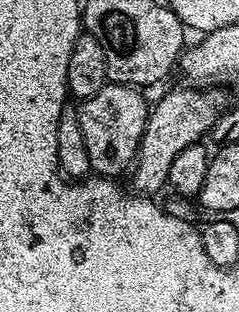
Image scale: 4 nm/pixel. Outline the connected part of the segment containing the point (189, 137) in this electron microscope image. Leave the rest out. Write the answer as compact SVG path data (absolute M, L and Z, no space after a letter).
M209 89L189 90L193 91L169 91L157 104L152 104L137 150L137 158L131 168L134 192L146 197L156 196L156 191L161 186L166 186L171 161L175 161L176 155L183 153L187 145L202 142L212 132L219 114L216 97Z

